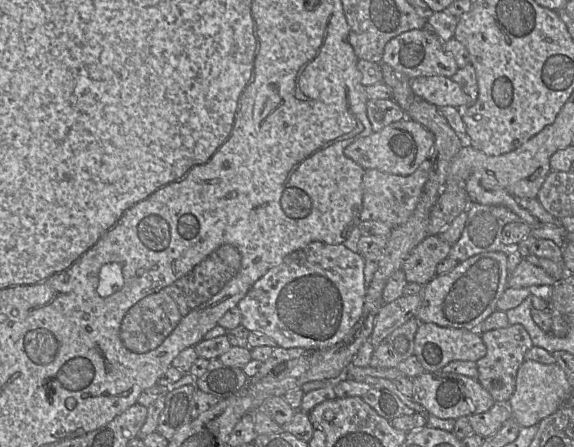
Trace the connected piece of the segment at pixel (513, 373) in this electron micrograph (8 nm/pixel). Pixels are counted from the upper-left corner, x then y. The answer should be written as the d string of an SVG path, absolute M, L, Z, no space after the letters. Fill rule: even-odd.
M510 324L506 328L493 329L481 333L486 345L486 355L476 361L478 367L478 382L492 395L496 403L506 403L512 396L519 367L525 361L526 352L533 343L529 333L521 324Z

